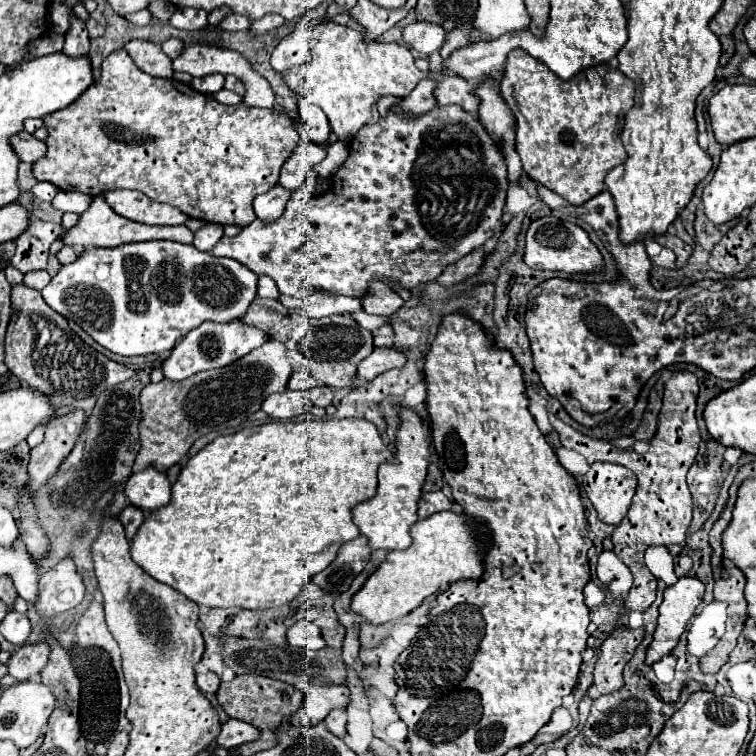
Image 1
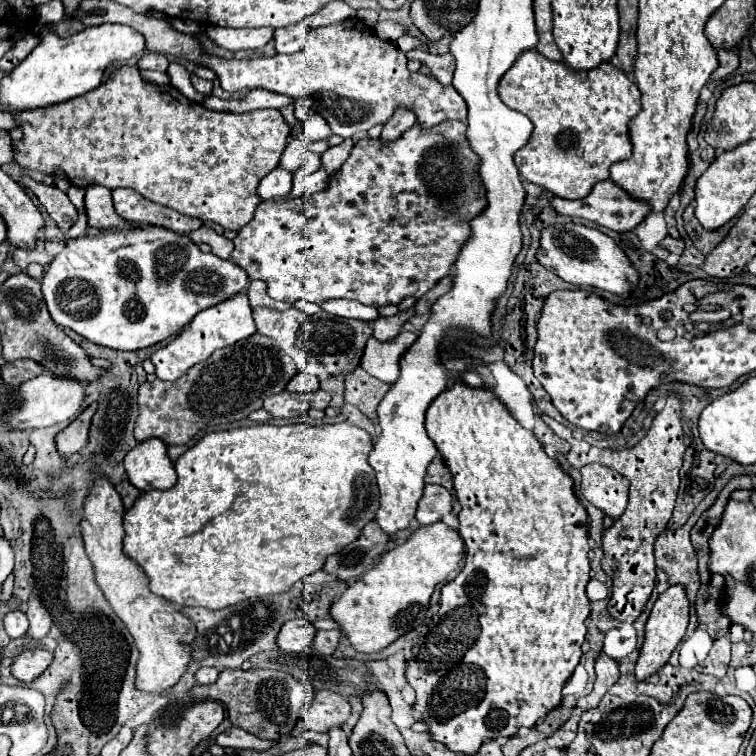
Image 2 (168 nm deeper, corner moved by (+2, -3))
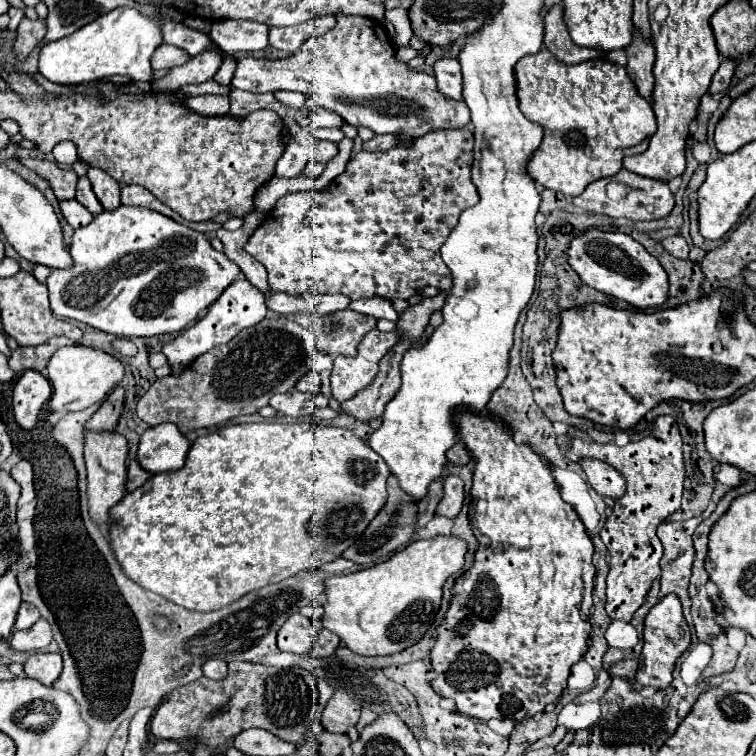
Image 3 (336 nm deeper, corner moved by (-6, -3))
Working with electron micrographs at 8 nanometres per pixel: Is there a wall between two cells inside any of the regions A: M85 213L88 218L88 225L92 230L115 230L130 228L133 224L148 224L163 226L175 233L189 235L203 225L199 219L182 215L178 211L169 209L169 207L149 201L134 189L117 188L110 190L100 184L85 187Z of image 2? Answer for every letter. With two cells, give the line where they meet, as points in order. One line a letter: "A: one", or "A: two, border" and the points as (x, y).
A: two, border (112, 190), (113, 209), (122, 218), (133, 223)

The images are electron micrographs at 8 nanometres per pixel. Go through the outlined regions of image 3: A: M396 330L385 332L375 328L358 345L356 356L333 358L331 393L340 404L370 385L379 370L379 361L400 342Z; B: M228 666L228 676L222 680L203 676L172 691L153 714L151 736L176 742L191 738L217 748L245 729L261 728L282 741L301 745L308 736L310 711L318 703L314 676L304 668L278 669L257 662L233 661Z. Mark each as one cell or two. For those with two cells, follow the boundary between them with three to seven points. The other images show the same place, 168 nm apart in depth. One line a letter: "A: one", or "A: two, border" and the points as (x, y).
A: one
B: one

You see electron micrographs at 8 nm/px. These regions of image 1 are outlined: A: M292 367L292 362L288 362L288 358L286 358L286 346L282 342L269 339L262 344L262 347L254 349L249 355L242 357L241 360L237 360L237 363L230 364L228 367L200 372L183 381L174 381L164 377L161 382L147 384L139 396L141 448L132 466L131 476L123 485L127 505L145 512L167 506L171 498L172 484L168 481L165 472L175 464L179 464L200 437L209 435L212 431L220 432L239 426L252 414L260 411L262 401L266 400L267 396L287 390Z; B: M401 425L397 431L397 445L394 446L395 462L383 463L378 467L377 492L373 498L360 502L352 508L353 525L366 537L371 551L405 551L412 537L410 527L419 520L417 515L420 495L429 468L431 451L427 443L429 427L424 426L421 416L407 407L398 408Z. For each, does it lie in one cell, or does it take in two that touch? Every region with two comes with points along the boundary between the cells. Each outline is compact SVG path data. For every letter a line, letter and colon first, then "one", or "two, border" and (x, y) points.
A: two, border (132, 473), (146, 467), (155, 467), (164, 473)
B: one

